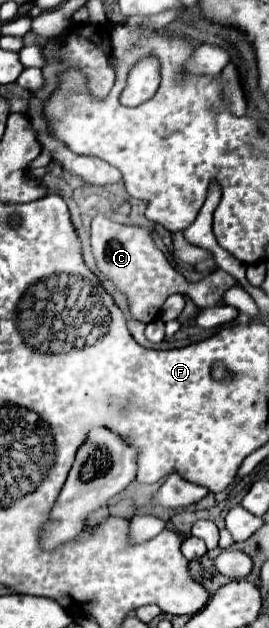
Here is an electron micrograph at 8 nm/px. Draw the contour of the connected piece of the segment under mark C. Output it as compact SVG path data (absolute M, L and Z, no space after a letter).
M105 217L95 219L91 227L91 249L97 269L127 297L131 317L145 325L159 317L161 305L173 293L190 297L198 308L204 309L220 305L223 293L237 284L234 277L220 268L197 283L189 283L179 271L171 267L163 251L157 249L147 227L123 225Z

